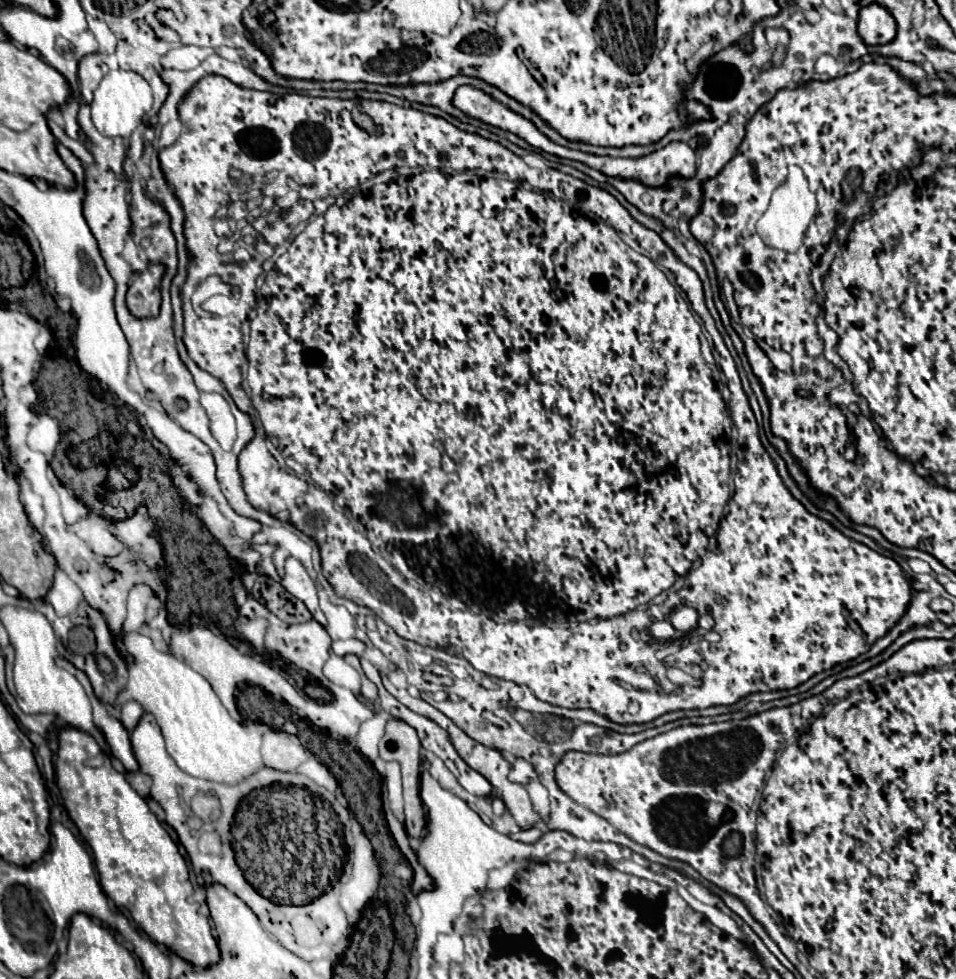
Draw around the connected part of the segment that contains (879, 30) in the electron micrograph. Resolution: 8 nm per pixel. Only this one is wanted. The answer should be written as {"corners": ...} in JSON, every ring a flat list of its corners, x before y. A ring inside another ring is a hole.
{"corners":[[879,3,865,5,859,11,859,35,867,45,877,45,877,43,889,43,895,37,897,23,885,7]]}

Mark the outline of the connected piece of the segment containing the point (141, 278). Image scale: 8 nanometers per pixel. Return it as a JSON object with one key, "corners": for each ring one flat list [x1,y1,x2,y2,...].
{"corners":[[151,263,143,273,135,275,127,291,127,307,135,317,155,317,159,315,161,305,161,279,165,267,161,263]]}

